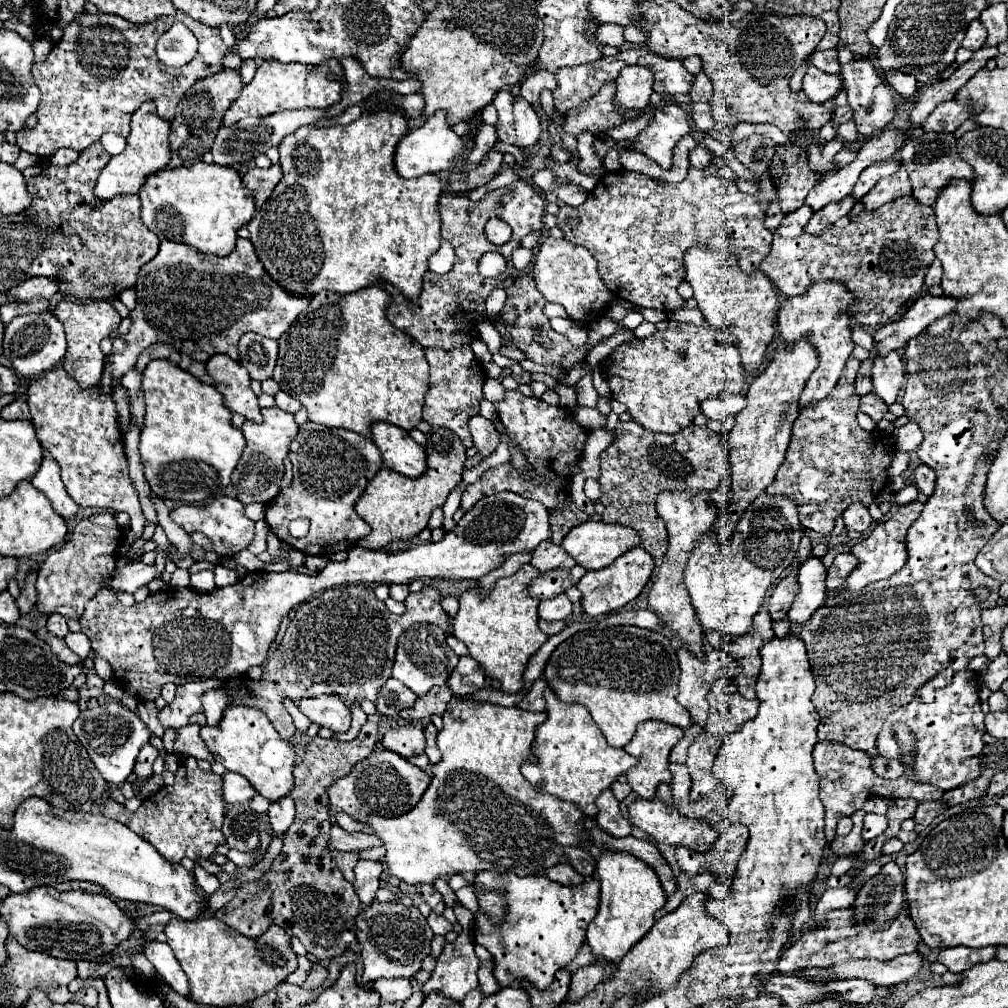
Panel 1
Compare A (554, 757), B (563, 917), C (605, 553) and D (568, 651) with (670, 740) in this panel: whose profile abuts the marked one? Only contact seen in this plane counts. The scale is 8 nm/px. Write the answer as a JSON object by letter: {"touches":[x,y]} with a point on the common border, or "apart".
{"A":{"touches":[631,755]},"B":"apart","C":"apart","D":{"touches":[652,719]}}

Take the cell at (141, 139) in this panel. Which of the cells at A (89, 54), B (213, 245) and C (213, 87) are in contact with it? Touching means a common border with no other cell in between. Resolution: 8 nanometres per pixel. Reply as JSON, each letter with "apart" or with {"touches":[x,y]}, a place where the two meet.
{"A":{"touches":[155,111]},"B":{"touches":[147,177]},"C":{"touches":[169,144]}}

